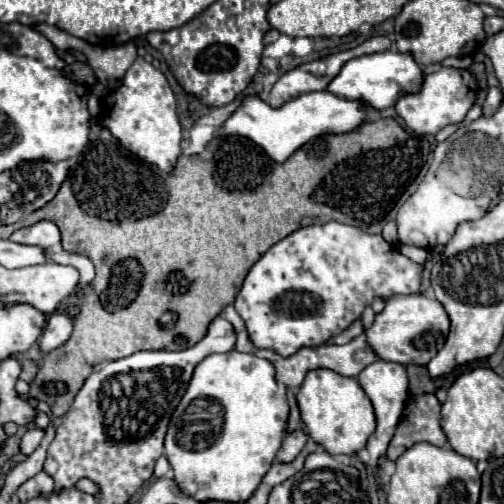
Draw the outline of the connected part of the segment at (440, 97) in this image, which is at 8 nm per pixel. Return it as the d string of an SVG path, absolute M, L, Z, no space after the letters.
M442 68L436 74L428 74L424 78L424 86L418 94L404 94L396 102L396 112L402 116L406 126L414 130L416 134L428 134L434 136L438 130L442 130L448 124L462 122L468 114L468 110L474 106L478 94L478 82L468 70L458 68Z

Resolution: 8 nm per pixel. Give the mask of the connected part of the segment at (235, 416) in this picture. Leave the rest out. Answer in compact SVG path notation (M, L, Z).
M230 350L204 358L196 366L190 386L170 418L164 444L166 458L174 468L174 480L178 482L180 490L198 502L246 502L258 488L258 482L270 470L286 434L290 408L285 391L286 386L275 380L274 366L254 354Z

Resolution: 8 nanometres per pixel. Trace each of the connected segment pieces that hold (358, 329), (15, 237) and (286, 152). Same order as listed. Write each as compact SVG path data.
M358 318L358 320L354 320L342 334L338 334L336 338L332 338L330 342L332 344L348 344L350 340L354 340L354 338L358 338L360 334L364 332L364 326L362 326L362 318Z
M38 222L28 228L20 228L10 236L12 242L18 244L34 244L42 248L52 248L60 244L60 230L54 222Z
M308 92L300 94L298 98L288 100L280 108L268 106L258 96L244 96L242 104L230 114L230 118L214 132L216 136L244 136L264 148L264 152L274 162L284 162L292 152L296 152L300 146L304 146L308 140L322 136L322 134L342 134L350 132L356 126L360 126L366 120L368 108L360 102L346 102L344 98L338 98L330 92Z

